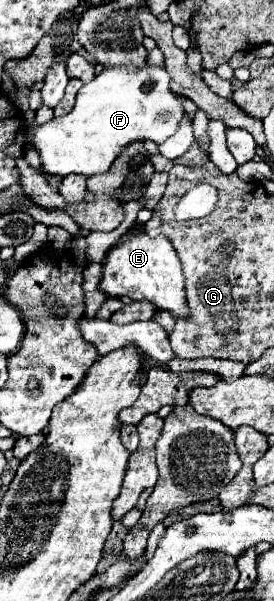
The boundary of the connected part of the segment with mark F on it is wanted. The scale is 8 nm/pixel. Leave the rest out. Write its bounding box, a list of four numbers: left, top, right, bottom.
[30,63,186,177]

